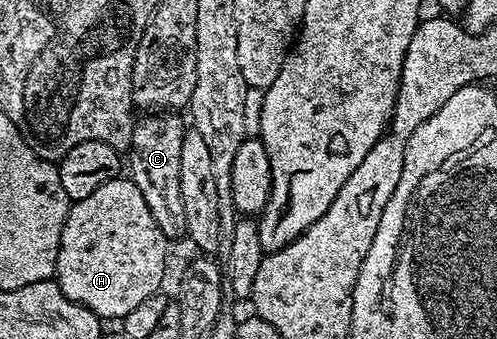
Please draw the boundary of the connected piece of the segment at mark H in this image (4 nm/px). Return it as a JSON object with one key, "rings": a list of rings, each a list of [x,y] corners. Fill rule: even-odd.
{"rings":[[[119,178],[104,182],[100,190],[70,205],[60,234],[56,283],[68,298],[72,298],[72,302],[92,310],[103,321],[121,322],[135,306],[144,302],[144,298],[155,295],[161,289],[158,287],[166,276],[166,247],[166,236],[160,226],[156,226],[156,218],[152,218],[152,210],[148,210],[148,202],[144,202],[144,194],[140,194],[134,181]]]}

